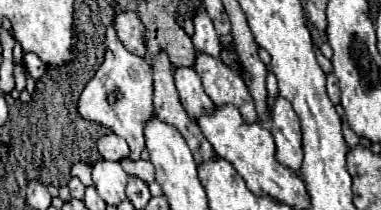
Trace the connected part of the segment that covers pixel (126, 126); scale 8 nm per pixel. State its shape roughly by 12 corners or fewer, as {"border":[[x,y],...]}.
{"border":[[112,24],[106,58],[78,112],[144,150],[152,68],[128,52]]}

